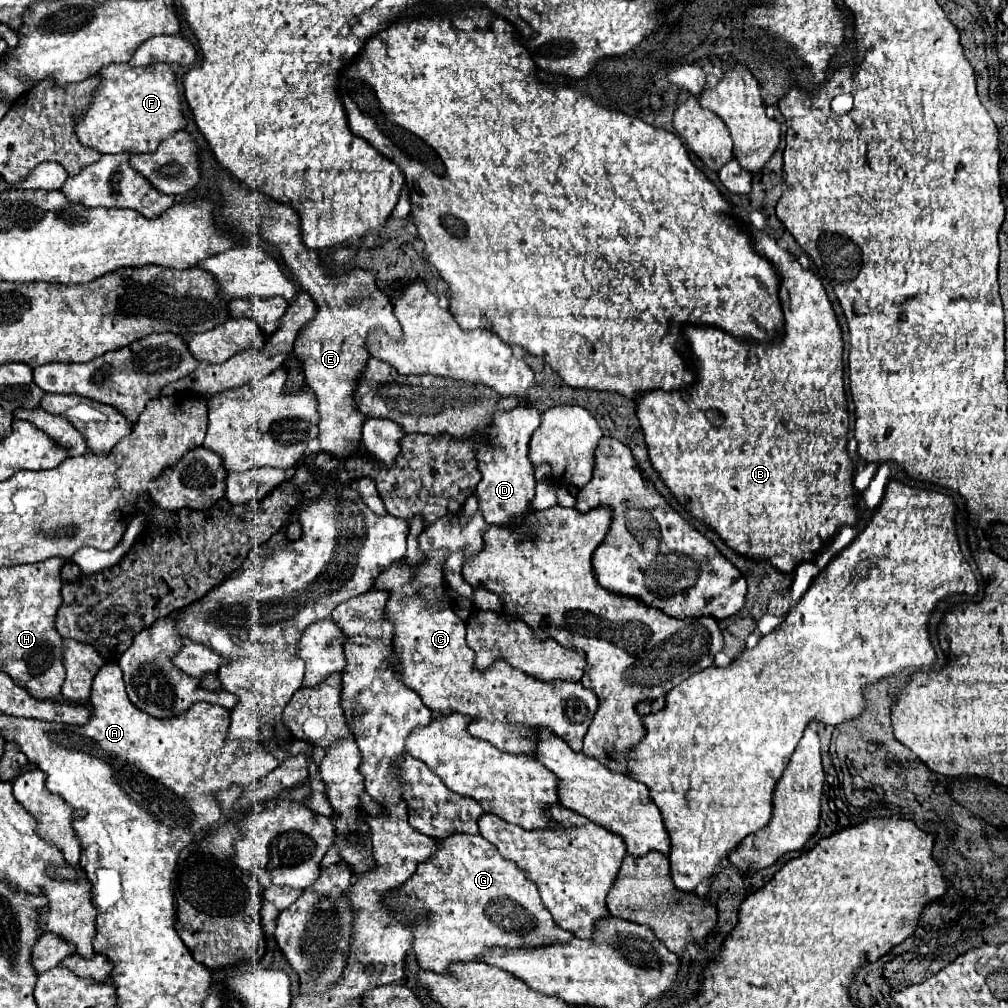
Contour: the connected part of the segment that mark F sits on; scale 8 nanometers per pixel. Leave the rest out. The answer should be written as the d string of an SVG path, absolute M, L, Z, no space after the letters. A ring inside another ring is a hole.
M114 64L104 68L100 76L102 84L98 88L96 102L76 126L78 140L84 146L96 148L102 154L144 154L154 152L166 136L186 128L172 66L150 64L132 68L130 64Z

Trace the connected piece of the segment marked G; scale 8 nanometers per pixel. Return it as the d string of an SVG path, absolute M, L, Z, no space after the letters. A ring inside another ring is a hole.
M454 834L438 842L438 852L424 864L418 866L412 880L408 880L396 894L388 894L386 904L396 906L400 912L420 912L428 910L430 920L416 922L414 932L414 952L422 970L432 970L436 974L448 974L448 968L456 962L474 962L480 960L492 948L512 950L512 948L536 948L550 946L556 942L570 942L572 932L554 924L550 912L542 904L536 886L518 870L512 862L500 856L496 846L486 838L472 834Z

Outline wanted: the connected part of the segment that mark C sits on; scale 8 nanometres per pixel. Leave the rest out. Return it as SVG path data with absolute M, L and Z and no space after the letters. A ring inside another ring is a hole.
M446 550L428 552L428 562L418 568L408 568L398 560L378 576L376 588L390 592L386 614L394 622L394 662L402 682L416 690L436 714L470 714L474 718L470 734L488 740L498 750L534 756L536 734L548 728L580 752L584 734L598 710L596 694L580 682L540 682L504 660L496 660L486 672L474 670L474 652L466 644L464 622L454 614L442 584L442 564L448 554Z

